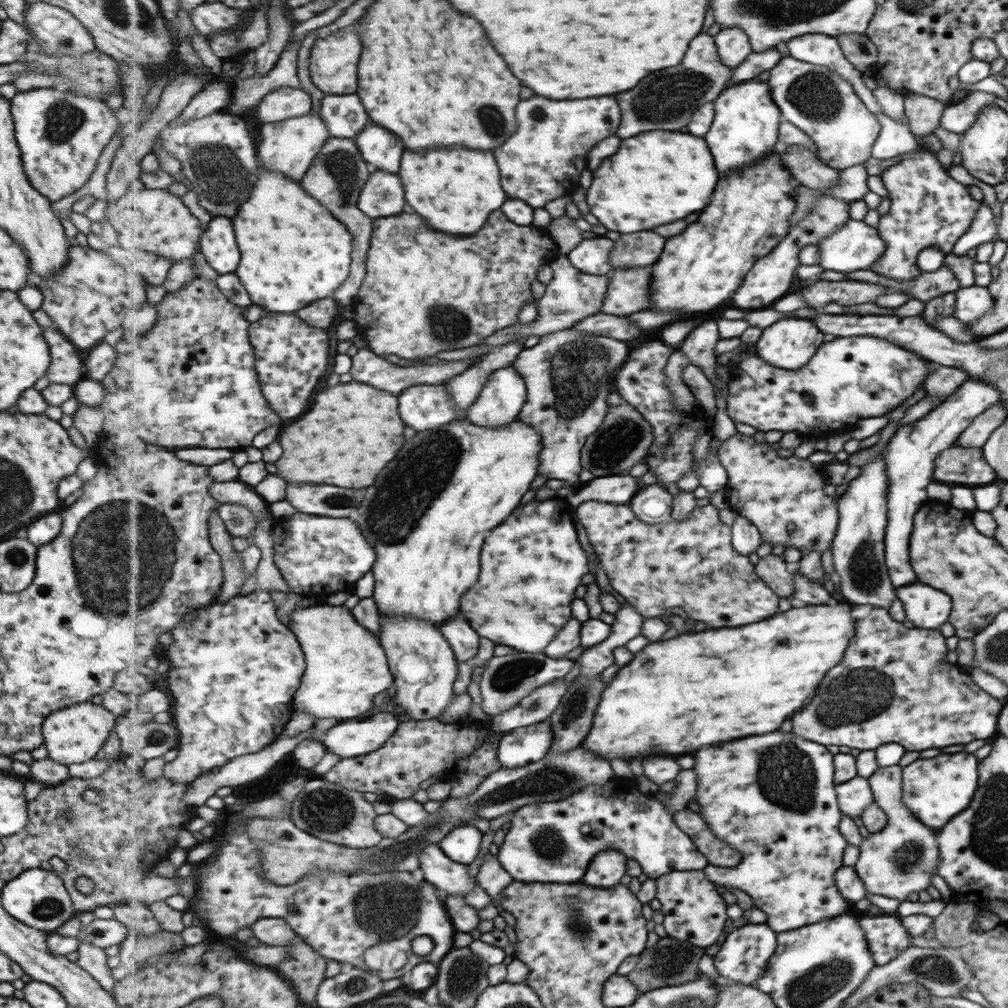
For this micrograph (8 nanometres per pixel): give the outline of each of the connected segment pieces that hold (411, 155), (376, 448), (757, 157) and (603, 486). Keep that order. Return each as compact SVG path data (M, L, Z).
M439 148L405 152L401 172L407 190L407 202L421 214L429 226L449 234L479 232L493 210L499 210L509 200L501 186L501 174L493 152L467 148Z
M353 380L317 394L311 410L279 440L285 454L277 466L287 482L367 488L403 448L405 422L399 416L397 396Z
M753 79L730 86L714 103L716 117L706 136L709 138L709 148L717 158L717 166L721 166L721 176L745 166L755 166L765 156L775 152L779 142L779 126L784 118L768 81Z
M613 475L593 478L586 484L582 485L576 492L575 496L567 498L571 500L573 508L577 510L580 504L587 501L612 502L629 504L640 486L637 484L637 477L630 475Z

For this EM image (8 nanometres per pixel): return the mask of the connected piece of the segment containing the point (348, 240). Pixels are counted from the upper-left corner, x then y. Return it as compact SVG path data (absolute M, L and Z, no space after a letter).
M263 165L258 168L257 178L253 196L245 202L245 206L241 206L241 214L233 220L237 226L237 242L243 252L237 276L247 286L254 304L265 306L269 315L295 312L315 300L329 298L351 272L353 236L347 226L339 222L323 204L319 204L319 200L309 196L299 182L293 182L281 172L271 172Z

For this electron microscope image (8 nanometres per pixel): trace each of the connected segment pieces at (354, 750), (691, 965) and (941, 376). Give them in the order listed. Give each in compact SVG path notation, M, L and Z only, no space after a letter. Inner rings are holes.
M397 711L381 712L365 720L357 718L333 722L333 727L325 734L323 744L329 752L342 759L365 756L383 748L401 723Z
M671 936L660 938L657 944L647 947L640 954L641 960L637 968L626 977L643 993L679 986L699 976L699 960L703 955L705 955L705 949L690 942L677 940Z
M936 366L922 382L924 397L949 396L968 376L963 369Z

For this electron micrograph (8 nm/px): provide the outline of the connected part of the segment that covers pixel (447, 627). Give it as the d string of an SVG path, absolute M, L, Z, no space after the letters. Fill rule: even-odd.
M453 616L443 622L439 627L445 639L448 640L452 650L456 652L459 661L471 660L479 653L479 634L469 626L463 616Z

